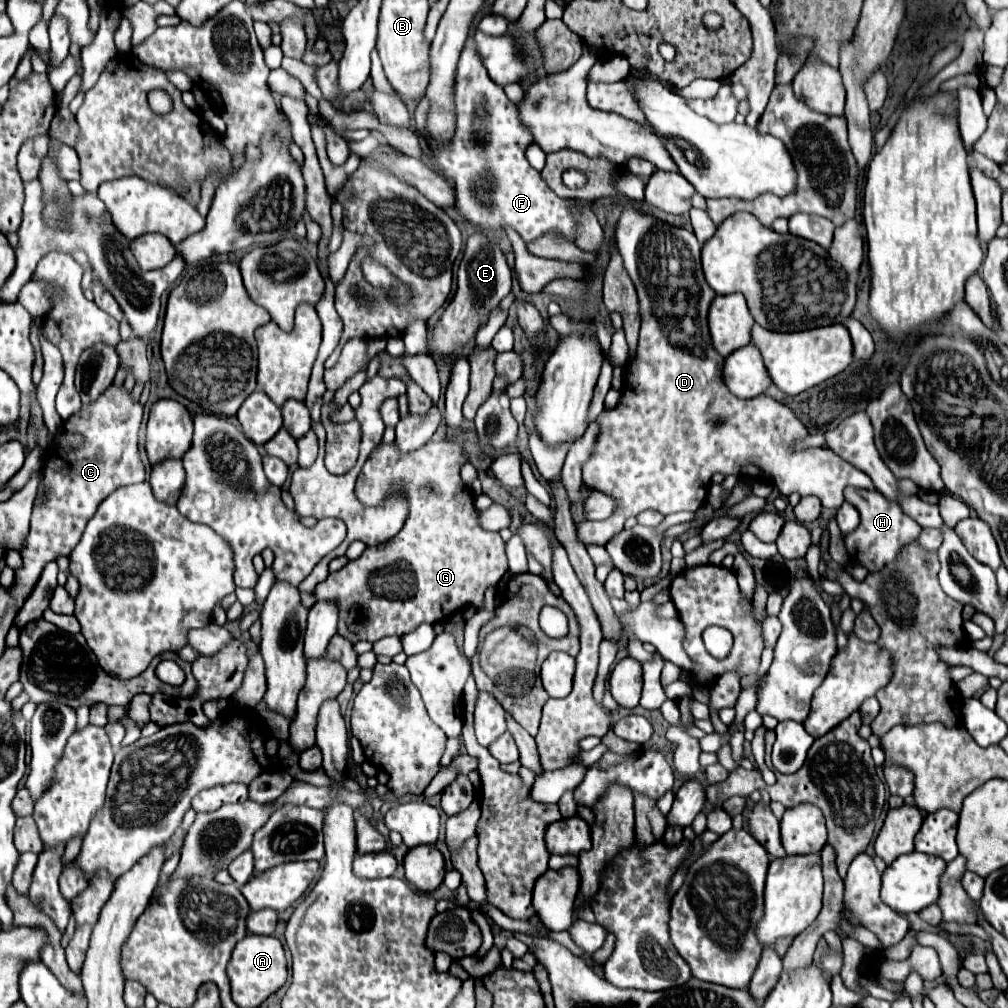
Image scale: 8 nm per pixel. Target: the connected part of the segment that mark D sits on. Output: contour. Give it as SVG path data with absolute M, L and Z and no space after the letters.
M625 206L617 224L617 246L629 272L641 310L641 334L637 346L637 358L625 368L625 390L621 402L615 410L607 410L597 416L599 436L593 450L593 456L583 464L583 480L589 486L595 486L599 492L605 492L617 502L613 516L601 522L581 520L575 524L577 538L589 544L605 544L619 530L629 516L637 516L643 510L655 510L663 516L673 512L695 512L707 496L707 484L715 472L729 476L747 476L747 478L765 478L773 480L783 496L799 492L801 496L819 496L825 508L838 509L845 501L845 486L873 488L873 482L865 472L853 468L831 448L805 448L793 450L793 444L803 440L809 430L793 414L791 408L779 404L777 400L761 394L751 400L739 400L727 392L727 386L721 378L723 356L719 356L711 346L711 336L707 328L707 310L715 292L705 282L701 270L701 244L695 234L669 226L641 210Z

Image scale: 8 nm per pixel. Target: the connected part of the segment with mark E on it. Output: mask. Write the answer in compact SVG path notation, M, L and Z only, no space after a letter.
M479 230L467 238L467 246L457 270L457 280L459 282L455 296L451 298L443 316L435 324L431 346L427 348L429 354L433 350L437 354L457 354L461 346L465 346L469 340L473 342L479 326L487 320L489 312L511 290L511 268L507 266L507 260L493 236Z

